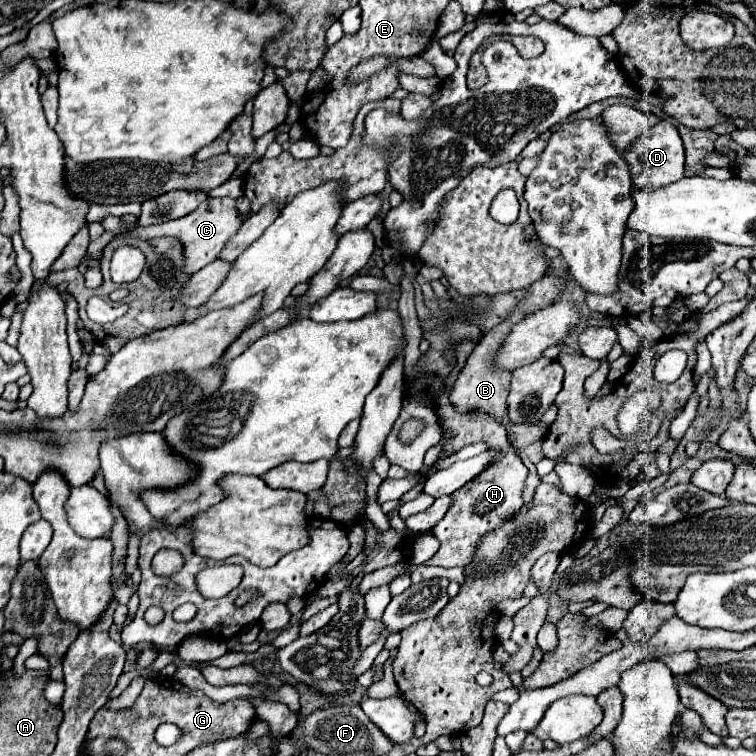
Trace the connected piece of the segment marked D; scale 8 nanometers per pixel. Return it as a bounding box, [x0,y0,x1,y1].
[624,120,684,188]

